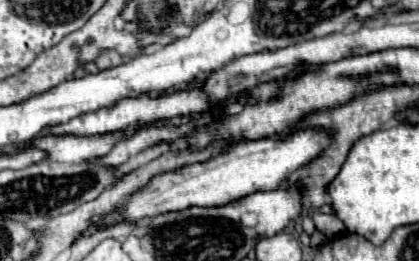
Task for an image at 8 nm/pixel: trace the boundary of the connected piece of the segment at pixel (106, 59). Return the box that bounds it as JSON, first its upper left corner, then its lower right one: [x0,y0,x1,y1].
[94,49,124,69]

